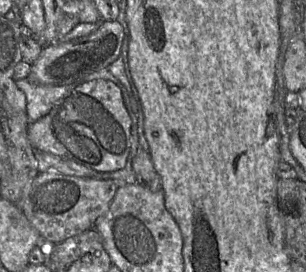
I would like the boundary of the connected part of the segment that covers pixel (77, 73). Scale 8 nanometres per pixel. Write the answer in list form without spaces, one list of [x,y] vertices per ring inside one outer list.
[[[103,20],[88,36],[52,43],[43,47],[38,59],[32,63],[27,79],[41,85],[69,85],[84,75],[107,68],[121,53],[123,26],[117,20]]]

